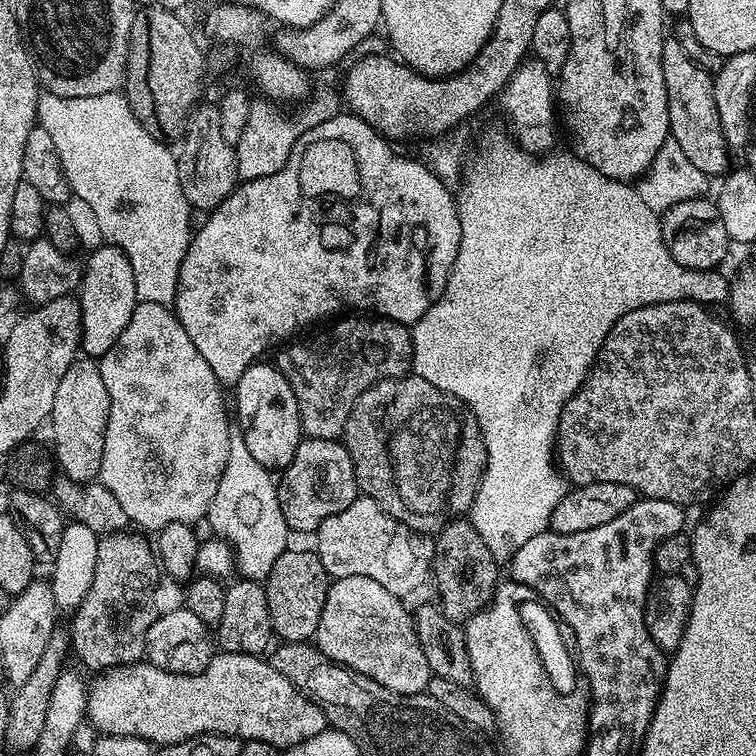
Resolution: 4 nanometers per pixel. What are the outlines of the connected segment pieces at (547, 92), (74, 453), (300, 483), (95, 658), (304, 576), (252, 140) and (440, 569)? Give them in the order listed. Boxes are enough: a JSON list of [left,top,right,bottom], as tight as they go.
[[498,58,558,154],[48,356,108,482],[276,439,358,533],[71,530,162,674],[263,551,330,644],[234,88,342,181],[434,519,502,622]]

